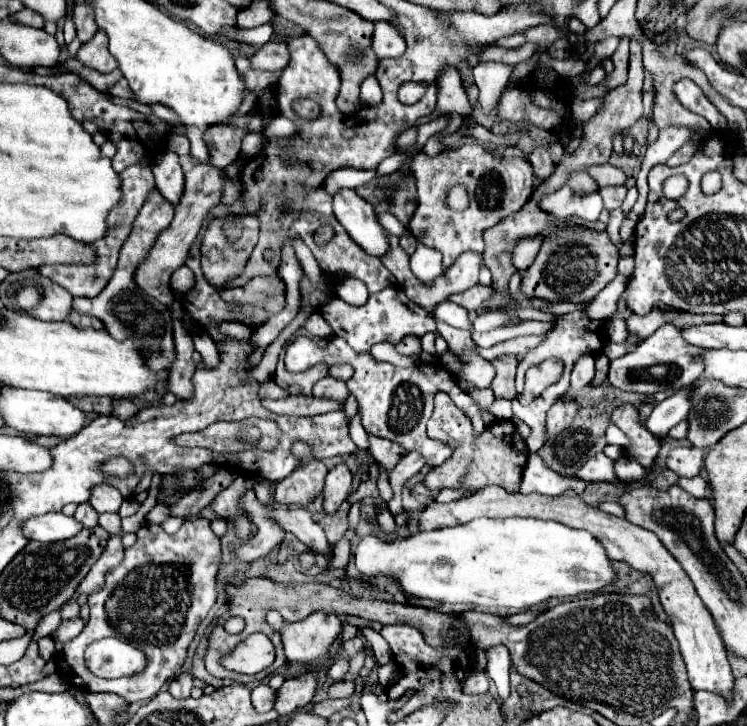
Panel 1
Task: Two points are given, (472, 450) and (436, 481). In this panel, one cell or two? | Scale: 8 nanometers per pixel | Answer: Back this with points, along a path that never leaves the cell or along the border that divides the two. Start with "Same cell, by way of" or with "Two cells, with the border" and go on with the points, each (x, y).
Same cell, by way of (457, 471)

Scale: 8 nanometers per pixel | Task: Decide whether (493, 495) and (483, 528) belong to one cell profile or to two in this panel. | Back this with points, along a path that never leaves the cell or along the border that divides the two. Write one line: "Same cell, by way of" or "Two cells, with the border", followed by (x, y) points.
Two cells, with the border (421, 531), (459, 526), (460, 524), (467, 524), (476, 518), (483, 517), (489, 519), (537, 518), (559, 522), (567, 527)

